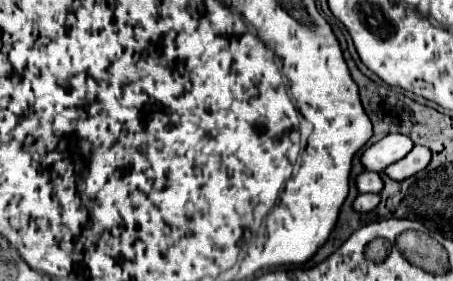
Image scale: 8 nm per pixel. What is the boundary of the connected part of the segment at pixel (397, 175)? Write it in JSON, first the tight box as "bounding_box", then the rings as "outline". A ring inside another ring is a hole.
{"bounding_box":[384,145,430,181],"outline":[[[416,145],[416,147],[412,147],[412,151],[406,157],[402,157],[400,161],[386,167],[384,175],[388,175],[394,181],[404,181],[404,179],[416,175],[418,171],[422,171],[428,165],[428,161],[430,161],[430,151],[422,145]]]}

